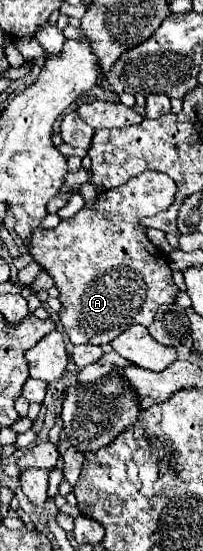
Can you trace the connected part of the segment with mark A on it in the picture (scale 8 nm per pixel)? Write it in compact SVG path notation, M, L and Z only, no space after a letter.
M144 171L122 187L104 191L96 197L92 207L82 207L74 217L62 219L58 227L38 227L32 231L26 247L30 255L54 277L60 291L60 301L64 305L60 311L60 321L74 345L106 345L130 325L140 323L148 327L160 305L174 303L178 287L172 281L172 271L164 255L148 241L146 227L142 225L142 217L166 211L174 201L174 193L176 185L168 175Z

